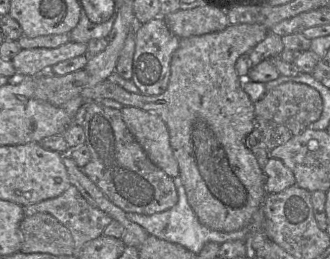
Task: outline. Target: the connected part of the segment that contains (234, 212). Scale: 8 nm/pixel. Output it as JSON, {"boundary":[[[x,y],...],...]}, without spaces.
{"boundary":[[[237,24],[229,25],[219,32],[181,39],[178,49],[172,55],[168,88],[160,95],[128,92],[108,79],[89,87],[89,75],[84,69],[80,69],[66,75],[45,72],[34,76],[34,96],[60,107],[76,96],[81,96],[85,101],[109,98],[123,106],[132,106],[157,114],[167,125],[170,145],[179,166],[179,177],[185,188],[188,203],[200,223],[216,231],[238,231],[249,225],[253,214],[263,206],[267,192],[263,169],[245,144],[247,136],[255,129],[254,103],[243,90],[244,79],[237,74],[235,64],[240,56],[248,54],[267,35],[268,29],[262,25]]]}

